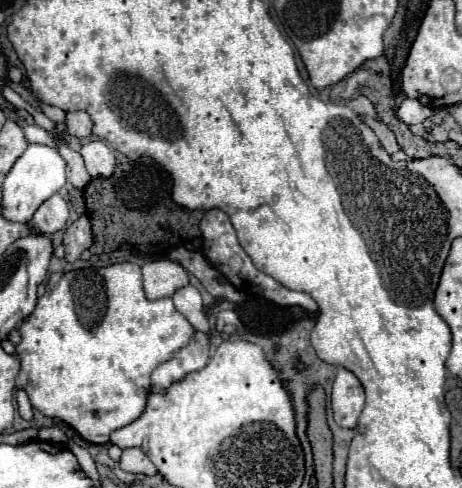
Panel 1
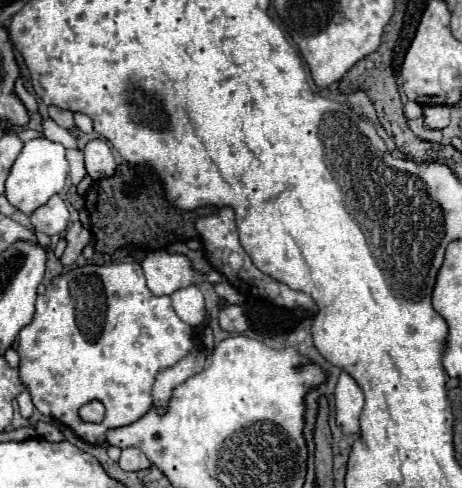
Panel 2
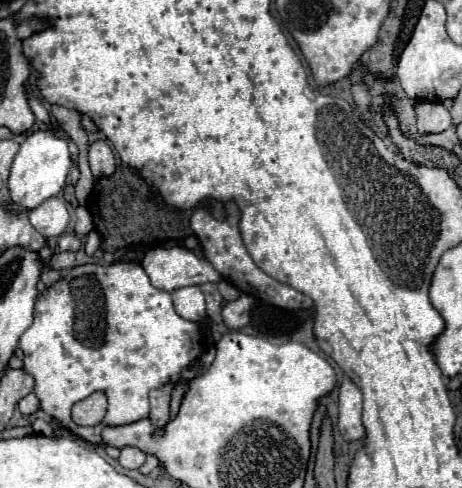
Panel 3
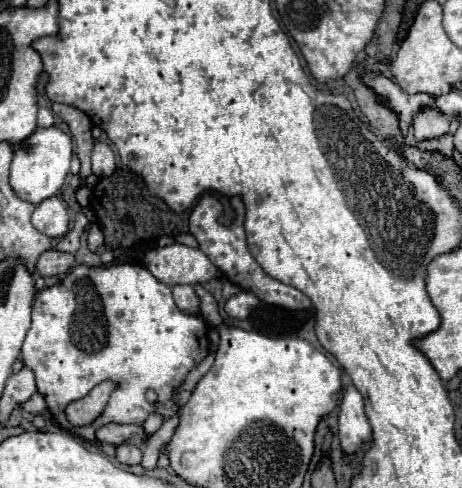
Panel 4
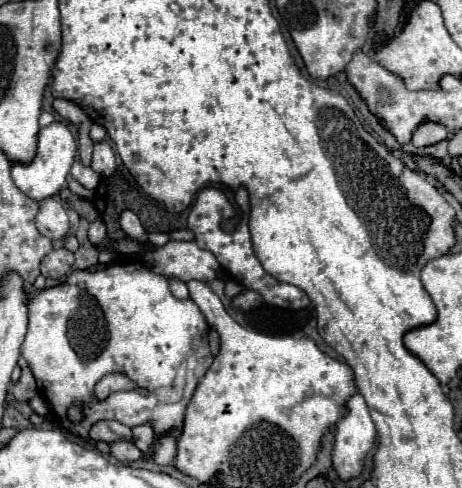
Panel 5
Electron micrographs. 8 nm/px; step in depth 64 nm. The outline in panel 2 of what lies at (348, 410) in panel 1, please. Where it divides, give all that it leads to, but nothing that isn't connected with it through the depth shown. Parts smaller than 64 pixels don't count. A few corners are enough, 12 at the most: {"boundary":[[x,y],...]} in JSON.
{"boundary":[[342,372],[336,384],[336,422],[344,434],[358,434],[364,394]]}

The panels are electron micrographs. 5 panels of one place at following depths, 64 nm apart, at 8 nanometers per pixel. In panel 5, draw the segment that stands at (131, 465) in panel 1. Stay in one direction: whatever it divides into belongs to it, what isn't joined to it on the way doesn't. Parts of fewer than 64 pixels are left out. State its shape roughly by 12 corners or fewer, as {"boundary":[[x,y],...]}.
{"boundary":[[132,442],[110,444],[110,454],[120,462],[134,462],[142,452]]}

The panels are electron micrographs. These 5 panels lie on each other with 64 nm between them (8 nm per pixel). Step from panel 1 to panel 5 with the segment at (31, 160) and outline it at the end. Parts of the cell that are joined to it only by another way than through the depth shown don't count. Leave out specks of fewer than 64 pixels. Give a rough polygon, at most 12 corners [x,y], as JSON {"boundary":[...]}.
{"boundary":[[54,120],[36,158],[12,166],[14,184],[40,202],[66,182],[76,140]]}

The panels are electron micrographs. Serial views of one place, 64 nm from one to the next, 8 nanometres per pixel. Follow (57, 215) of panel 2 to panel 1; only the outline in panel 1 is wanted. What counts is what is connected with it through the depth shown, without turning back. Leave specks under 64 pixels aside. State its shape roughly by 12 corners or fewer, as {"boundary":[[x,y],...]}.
{"boundary":[[50,196],[32,216],[42,234],[66,228],[68,204]]}

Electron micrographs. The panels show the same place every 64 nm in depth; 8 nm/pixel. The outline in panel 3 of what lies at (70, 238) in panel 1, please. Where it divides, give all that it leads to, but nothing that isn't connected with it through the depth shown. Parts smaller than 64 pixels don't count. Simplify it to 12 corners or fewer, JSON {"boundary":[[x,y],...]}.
{"boundary":[[74,252],[50,254],[52,270],[74,266]]}

